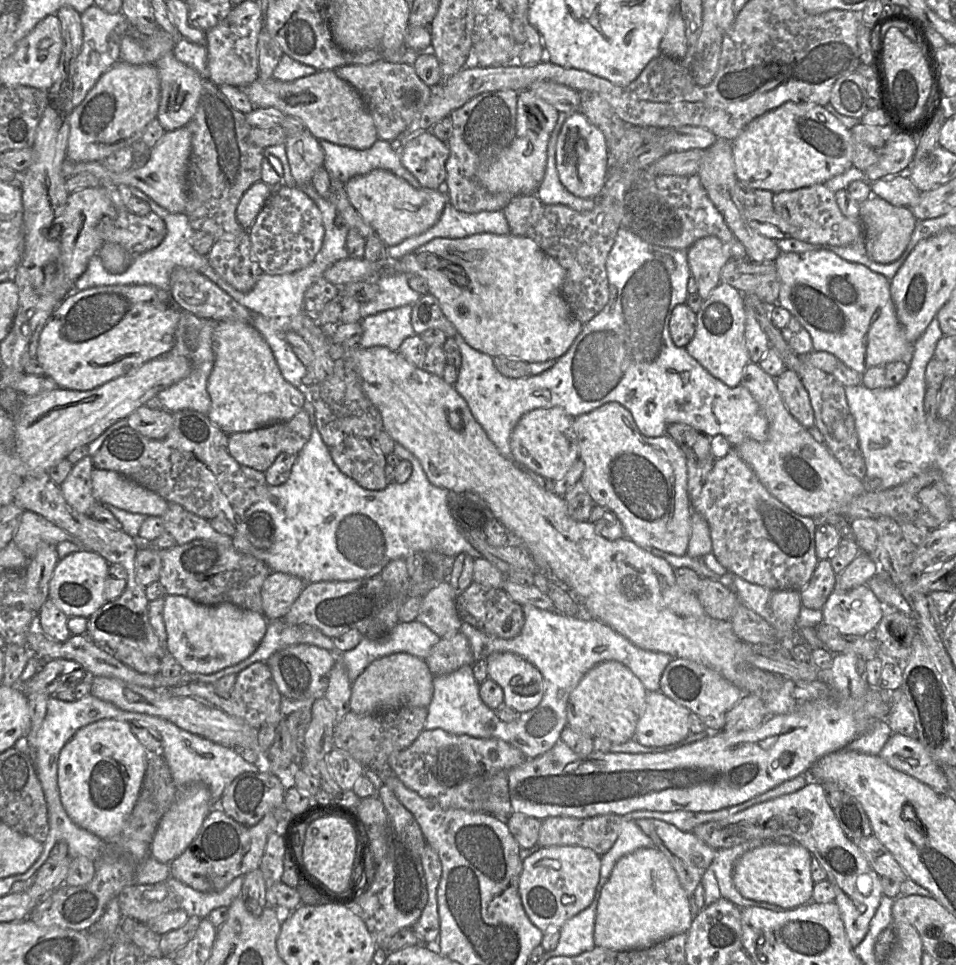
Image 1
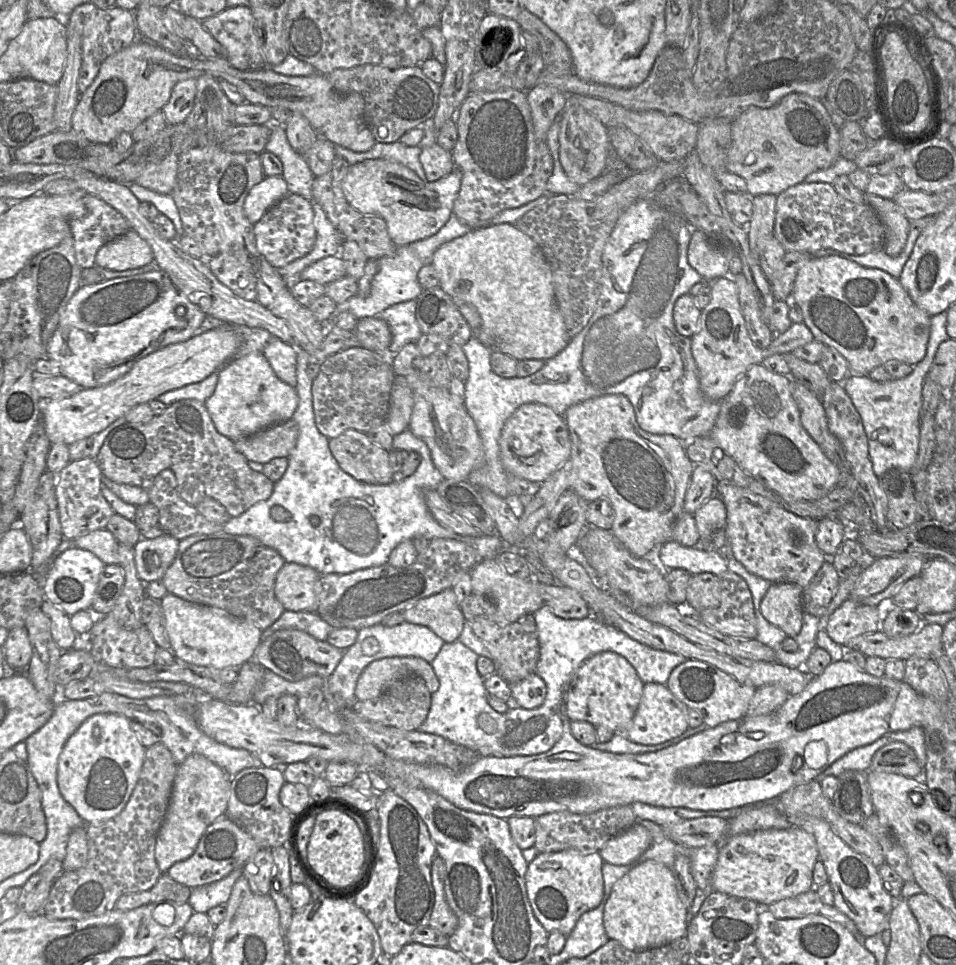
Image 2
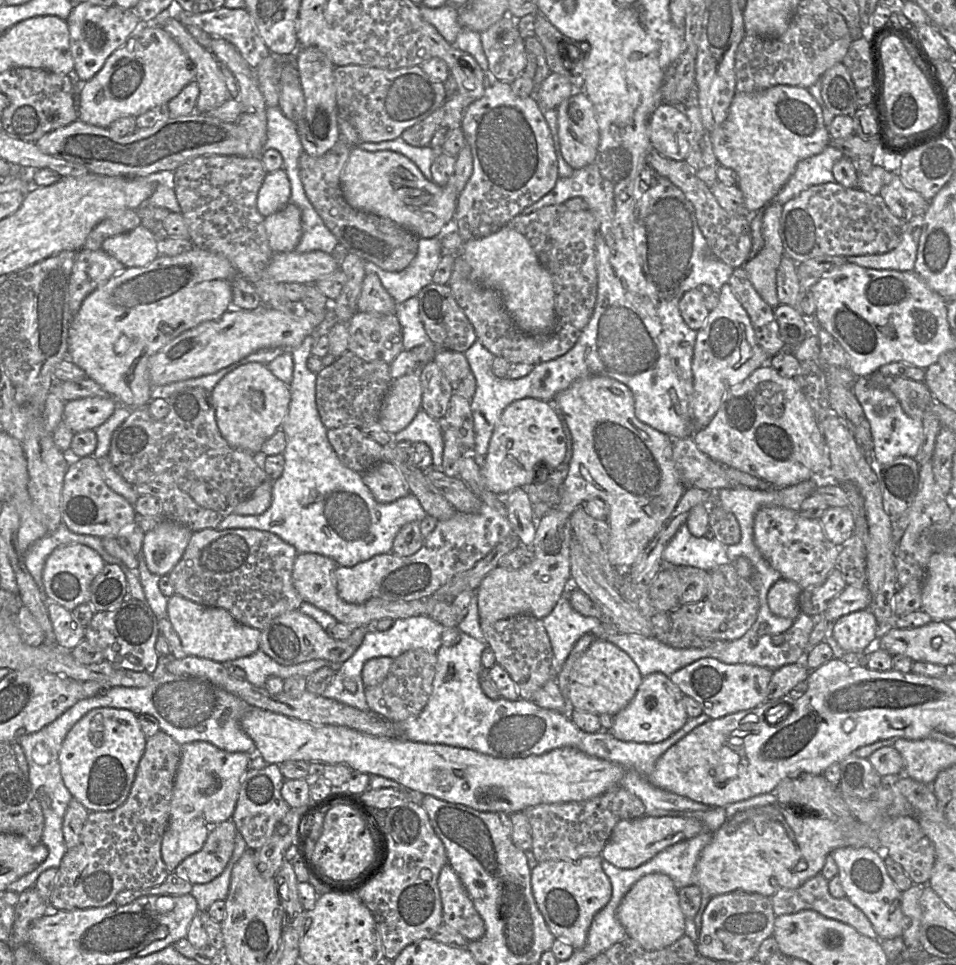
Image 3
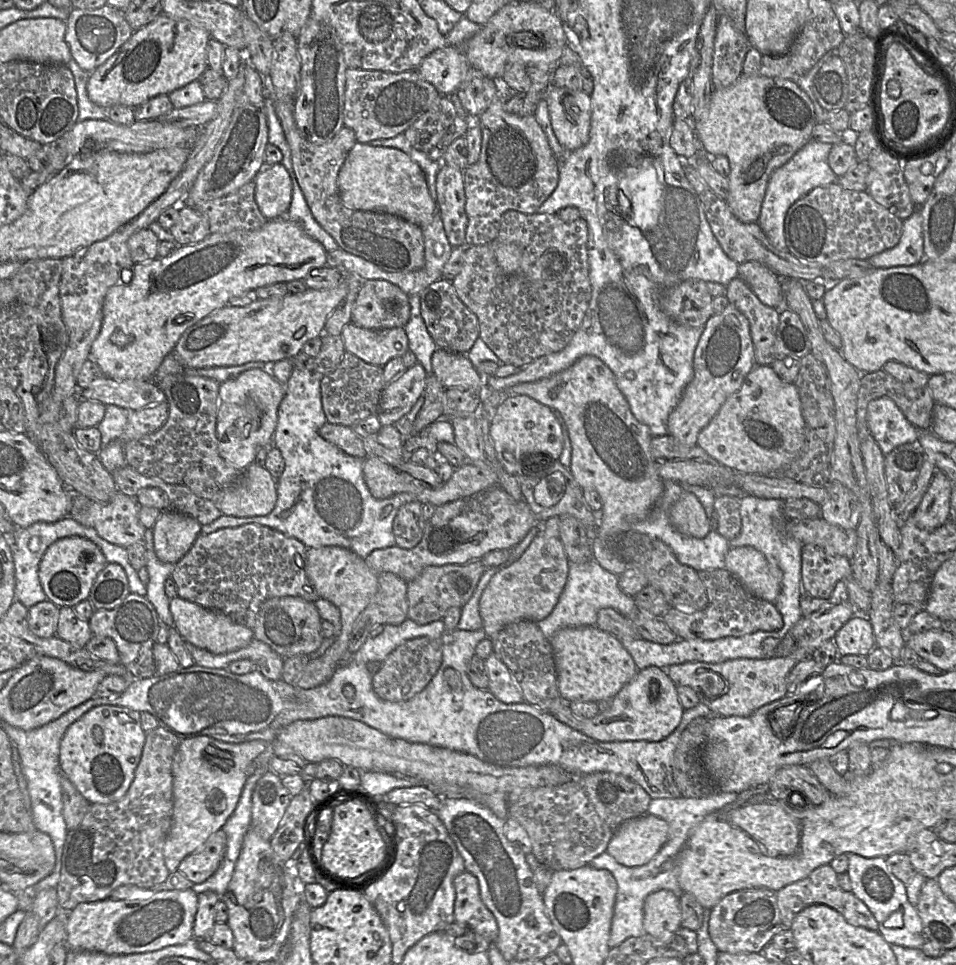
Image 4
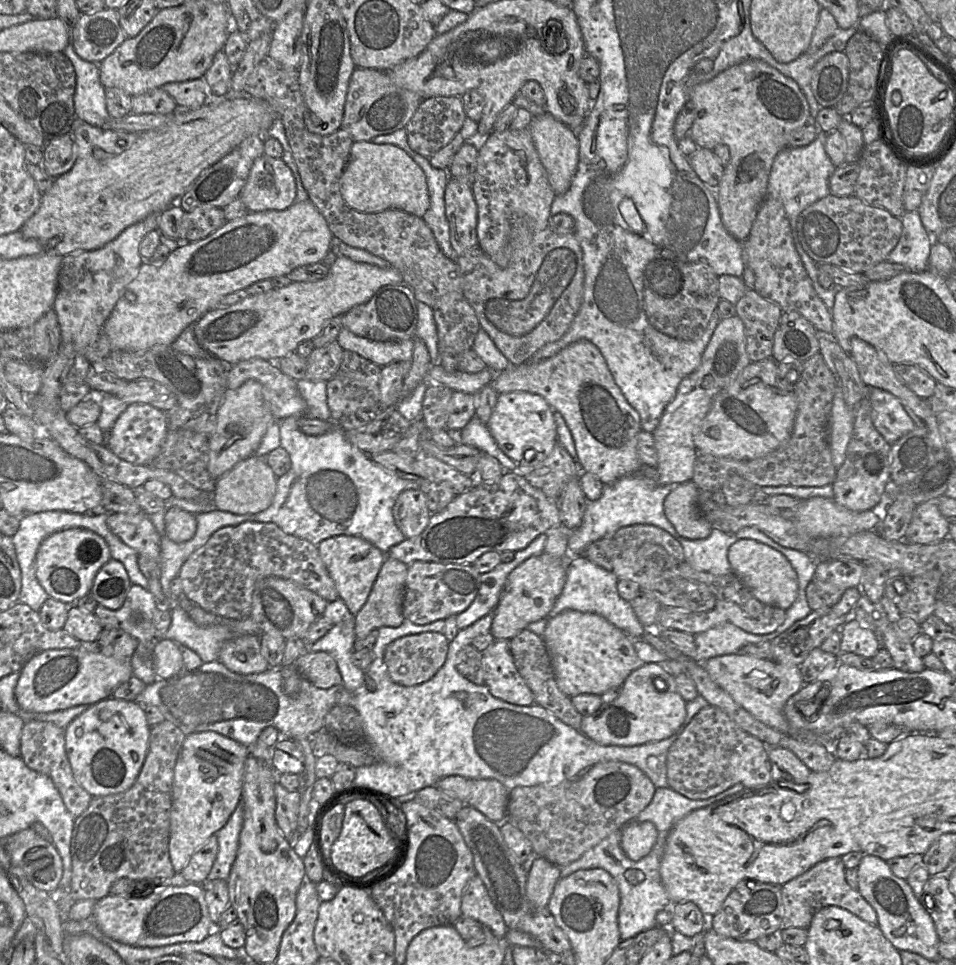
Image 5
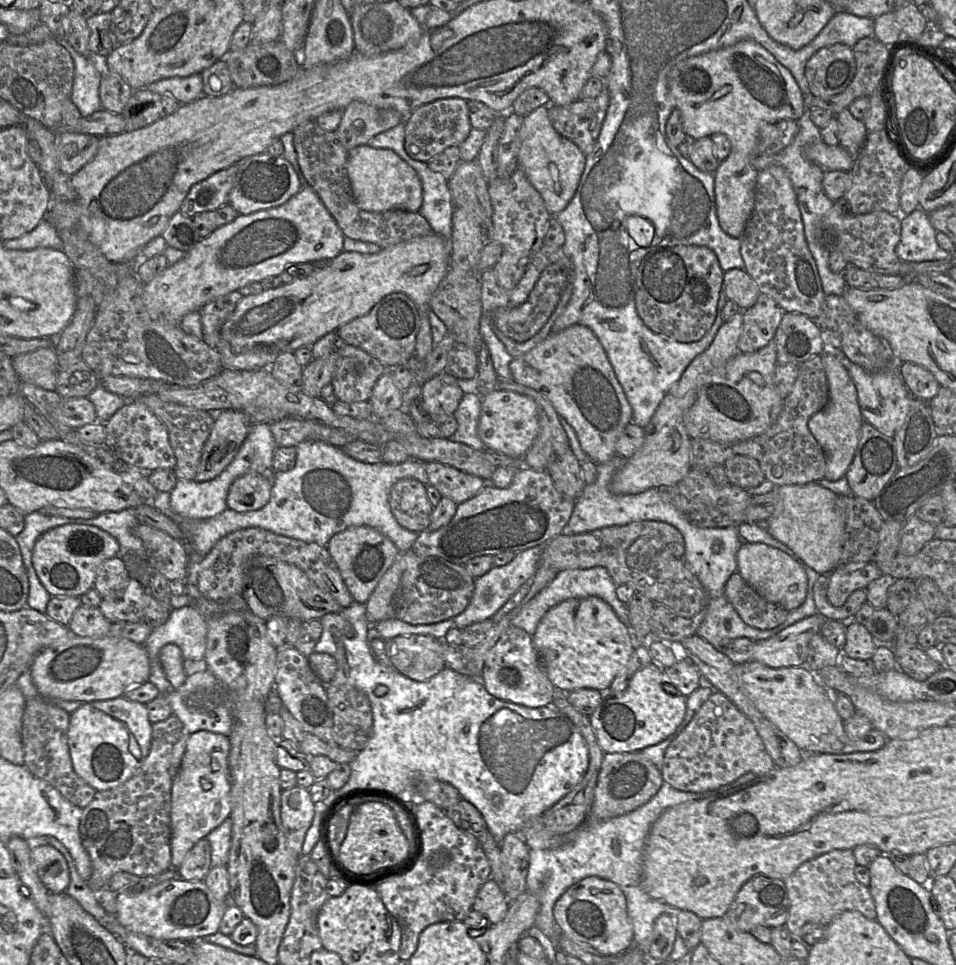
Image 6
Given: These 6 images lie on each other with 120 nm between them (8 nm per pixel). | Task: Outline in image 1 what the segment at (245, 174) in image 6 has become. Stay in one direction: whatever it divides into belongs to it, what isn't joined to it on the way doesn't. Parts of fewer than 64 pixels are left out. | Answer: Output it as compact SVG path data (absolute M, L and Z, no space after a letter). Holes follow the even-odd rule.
M259 181L243 194L236 209L237 221L243 229L249 230L252 227L258 214L276 187Z

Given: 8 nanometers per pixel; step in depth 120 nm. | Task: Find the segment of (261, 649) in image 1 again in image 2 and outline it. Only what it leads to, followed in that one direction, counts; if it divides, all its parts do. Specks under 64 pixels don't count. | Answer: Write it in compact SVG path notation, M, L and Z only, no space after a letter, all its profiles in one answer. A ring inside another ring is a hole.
M285 610L271 626L262 631L261 641L274 632L285 629L302 630L318 640L327 641L332 627L316 612Z

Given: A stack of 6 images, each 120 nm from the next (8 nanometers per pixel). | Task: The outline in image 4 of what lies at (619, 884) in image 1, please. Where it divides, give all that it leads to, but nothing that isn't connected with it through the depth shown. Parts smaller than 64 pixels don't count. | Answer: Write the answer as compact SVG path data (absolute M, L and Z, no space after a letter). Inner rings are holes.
M659 890L647 896L644 902L643 927L646 934L662 938L681 928L679 897L670 890Z

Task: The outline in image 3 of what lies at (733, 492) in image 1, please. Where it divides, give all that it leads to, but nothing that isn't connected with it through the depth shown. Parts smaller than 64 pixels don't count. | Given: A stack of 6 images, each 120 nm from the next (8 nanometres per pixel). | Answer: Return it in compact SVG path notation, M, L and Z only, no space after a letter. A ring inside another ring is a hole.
M778 506L761 508L754 518L753 535L762 556L781 574L782 579L795 582L802 590L822 584L829 573L837 568L840 547L828 539L820 520L806 518L799 511Z

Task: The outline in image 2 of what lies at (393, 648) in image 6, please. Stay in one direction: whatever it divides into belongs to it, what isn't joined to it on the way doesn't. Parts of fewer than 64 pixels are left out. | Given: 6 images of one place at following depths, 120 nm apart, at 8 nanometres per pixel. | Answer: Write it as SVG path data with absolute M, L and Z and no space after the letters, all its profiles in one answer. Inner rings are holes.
M408 675L393 682L376 698L356 701L352 710L361 717L386 726L415 731L425 721L431 703L431 693L425 681L416 675Z

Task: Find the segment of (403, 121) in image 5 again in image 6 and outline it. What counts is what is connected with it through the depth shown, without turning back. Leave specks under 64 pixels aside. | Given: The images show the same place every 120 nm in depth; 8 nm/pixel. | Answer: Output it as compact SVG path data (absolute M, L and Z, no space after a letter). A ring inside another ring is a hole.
M355 100L343 109L336 133L349 152L357 146L367 144L375 135L403 121L403 116L393 108L379 108Z

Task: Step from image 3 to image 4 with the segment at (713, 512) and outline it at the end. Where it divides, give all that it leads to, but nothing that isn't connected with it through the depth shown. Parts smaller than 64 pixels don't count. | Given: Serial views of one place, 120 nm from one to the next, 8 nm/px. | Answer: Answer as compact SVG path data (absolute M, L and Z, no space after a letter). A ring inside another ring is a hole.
M719 496L714 502L716 512L716 531L729 542L738 536L741 529L740 498L735 496Z

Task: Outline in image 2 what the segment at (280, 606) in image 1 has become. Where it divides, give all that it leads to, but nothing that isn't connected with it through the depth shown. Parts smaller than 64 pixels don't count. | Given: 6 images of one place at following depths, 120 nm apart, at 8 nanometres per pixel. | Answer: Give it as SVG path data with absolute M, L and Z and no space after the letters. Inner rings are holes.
M286 562L275 579L275 596L285 610L316 612L315 584L320 577L321 574L310 566Z

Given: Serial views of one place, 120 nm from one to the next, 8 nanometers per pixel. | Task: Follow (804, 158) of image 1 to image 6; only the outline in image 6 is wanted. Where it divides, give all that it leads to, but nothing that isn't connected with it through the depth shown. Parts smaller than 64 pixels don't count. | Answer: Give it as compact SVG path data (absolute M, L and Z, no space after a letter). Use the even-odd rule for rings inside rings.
M751 39L682 60L670 71L668 87L675 107L683 115L683 129L687 138L696 140L722 133L731 143L730 155L720 162L714 174L715 200L722 230L731 237L741 238L754 210L759 171L753 167L752 160L756 156L759 130L767 123L780 120L798 121L806 109L804 94L791 72L762 45Z

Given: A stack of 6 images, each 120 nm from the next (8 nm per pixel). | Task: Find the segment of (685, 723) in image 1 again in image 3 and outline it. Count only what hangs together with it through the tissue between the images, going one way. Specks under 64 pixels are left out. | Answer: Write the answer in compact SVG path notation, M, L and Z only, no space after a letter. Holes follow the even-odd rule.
M662 673L650 674L643 678L632 701L613 716L613 725L608 732L624 742L662 742L680 730L689 719L683 705L683 695L668 676Z

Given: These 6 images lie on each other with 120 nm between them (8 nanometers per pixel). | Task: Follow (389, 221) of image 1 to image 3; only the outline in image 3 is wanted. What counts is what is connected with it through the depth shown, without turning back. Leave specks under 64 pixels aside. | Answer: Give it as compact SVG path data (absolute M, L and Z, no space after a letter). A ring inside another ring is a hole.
M468 144L456 157L453 175L444 186L428 181L419 168L404 155L389 151L368 152L351 149L342 170L342 195L352 208L388 218L412 232L417 238L434 238L454 217L457 200L473 171L473 158Z

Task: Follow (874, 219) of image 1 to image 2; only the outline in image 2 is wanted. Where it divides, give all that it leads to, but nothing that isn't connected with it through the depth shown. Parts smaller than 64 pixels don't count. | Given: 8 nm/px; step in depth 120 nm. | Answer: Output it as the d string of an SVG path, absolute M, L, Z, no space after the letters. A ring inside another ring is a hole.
M865 193L865 202L877 213L885 227L883 250L891 257L898 256L907 242L910 220L893 200Z

